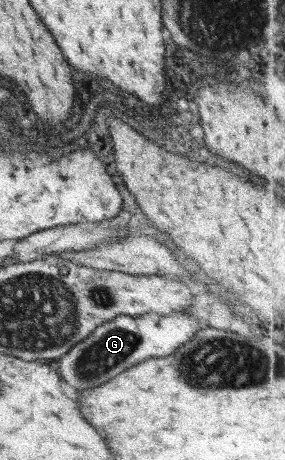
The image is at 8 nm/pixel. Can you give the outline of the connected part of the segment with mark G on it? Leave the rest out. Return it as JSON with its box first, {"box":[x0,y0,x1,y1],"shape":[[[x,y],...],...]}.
{"box":[57,312,207,391],"shape":[[[173,312],[170,315],[150,313],[138,318],[122,315],[95,327],[86,339],[59,358],[57,371],[66,383],[76,387],[78,391],[96,387],[114,379],[118,373],[137,363],[170,355],[175,349],[194,338],[195,333],[204,327],[207,327],[205,323],[182,312]]]}

